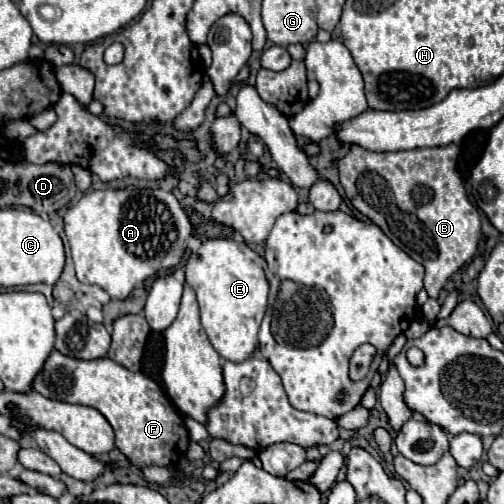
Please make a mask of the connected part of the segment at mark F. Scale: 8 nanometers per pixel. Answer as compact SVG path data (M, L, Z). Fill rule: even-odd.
M53 350L35 376L31 388L49 400L83 404L99 410L115 430L115 446L133 466L175 466L187 452L189 434L181 414L165 396L163 388L141 372L131 372L107 356L77 360Z

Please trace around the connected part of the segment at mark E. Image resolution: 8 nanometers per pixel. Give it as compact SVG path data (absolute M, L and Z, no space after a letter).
M205 240L185 264L187 284L195 290L200 321L221 358L231 362L247 360L257 348L257 332L267 308L269 282L265 278L261 256L245 242Z

